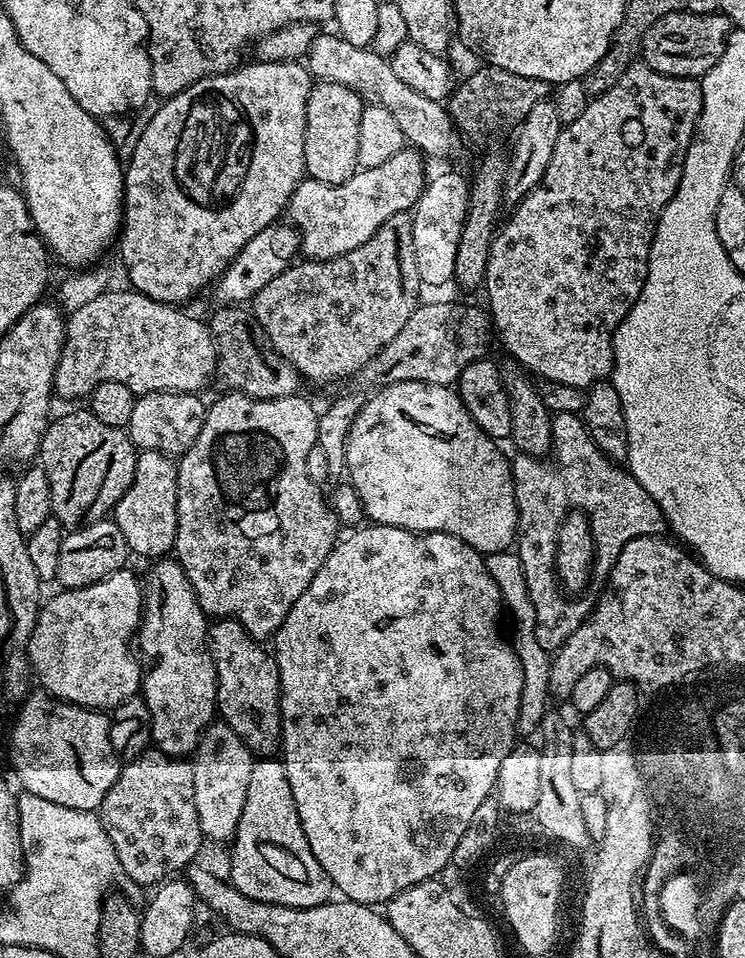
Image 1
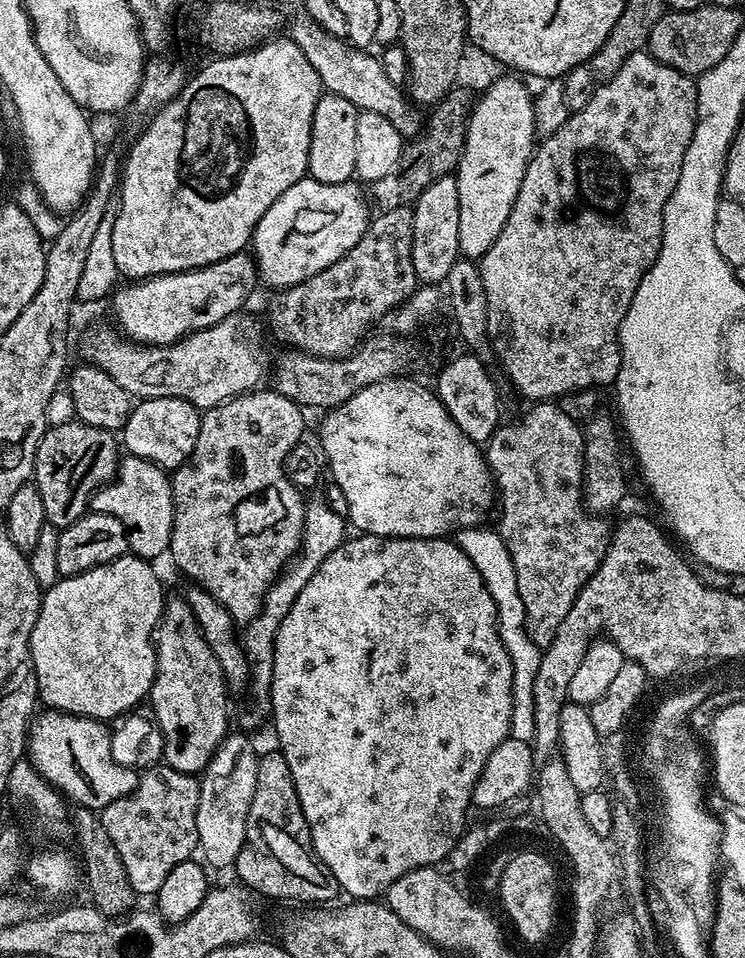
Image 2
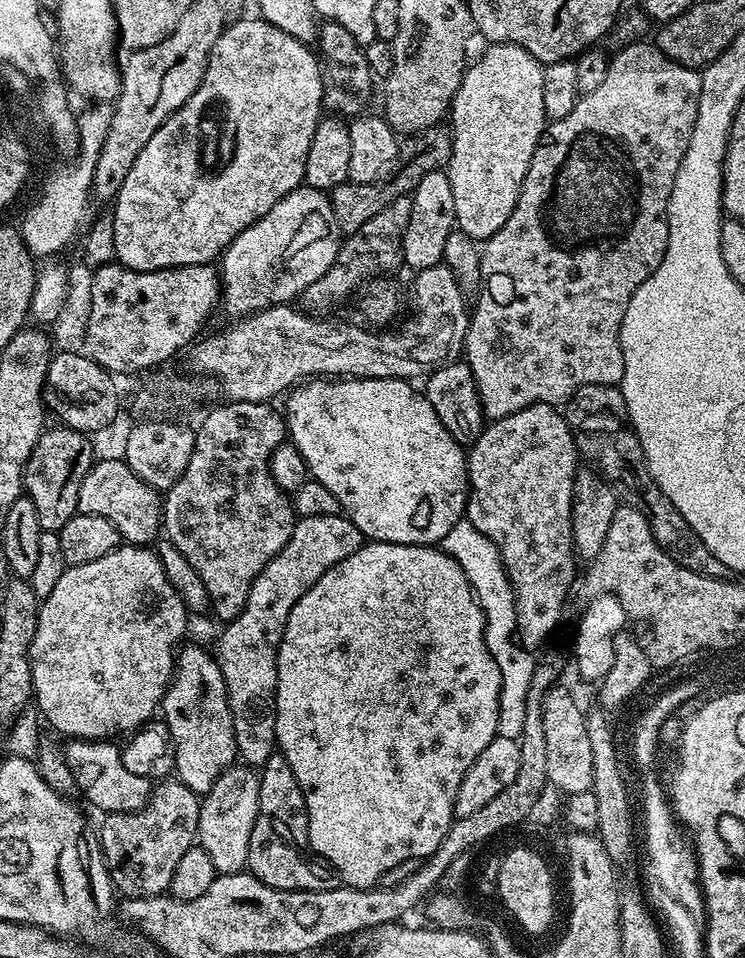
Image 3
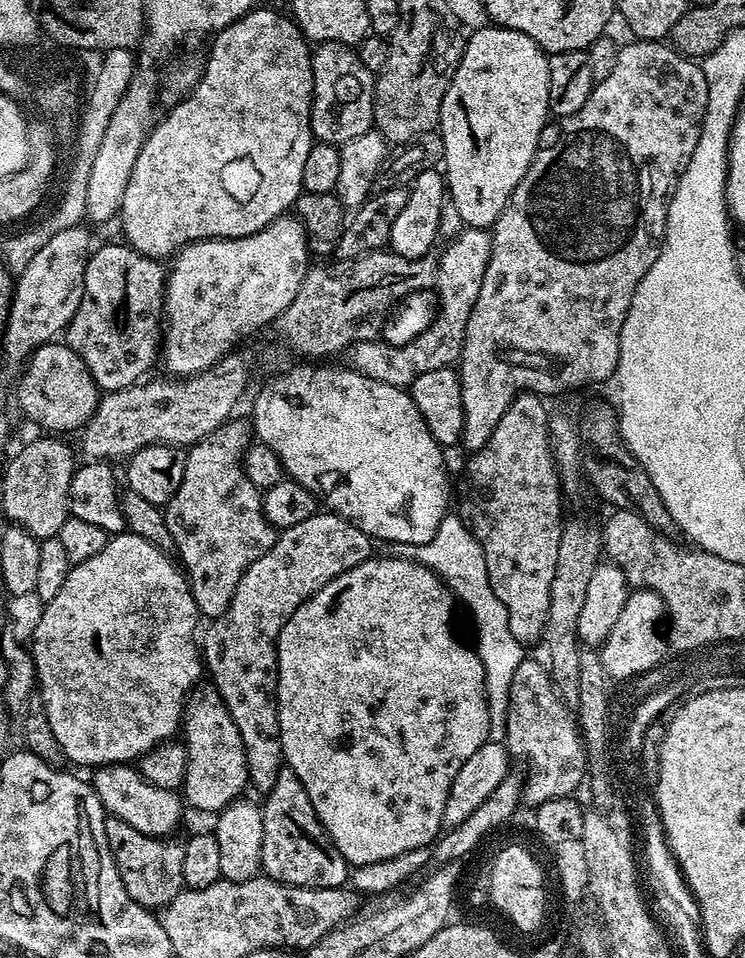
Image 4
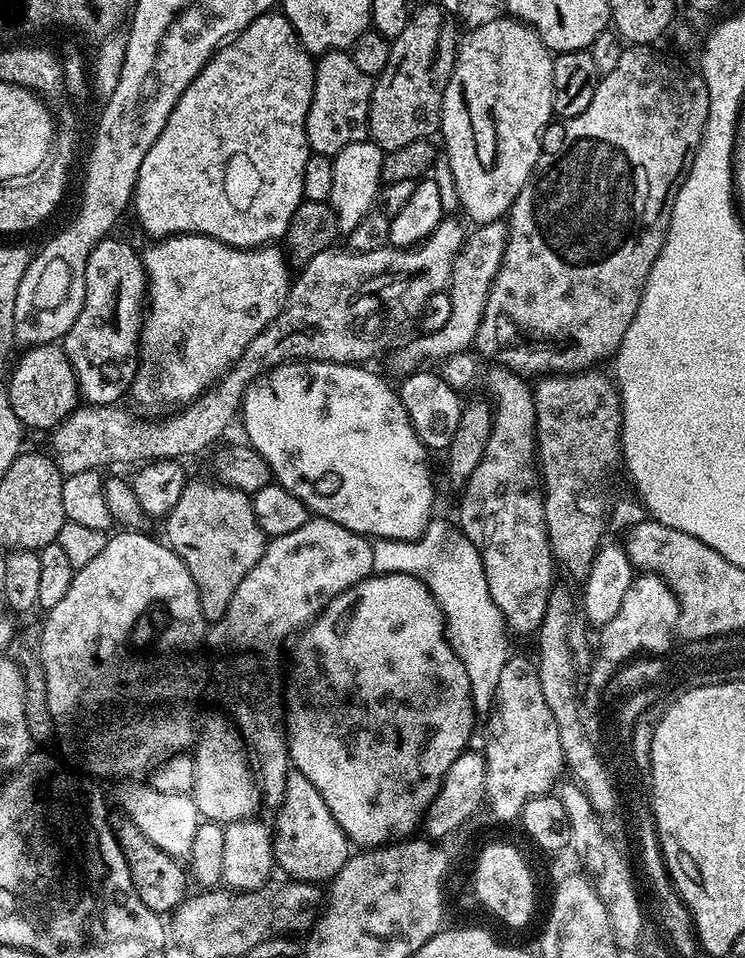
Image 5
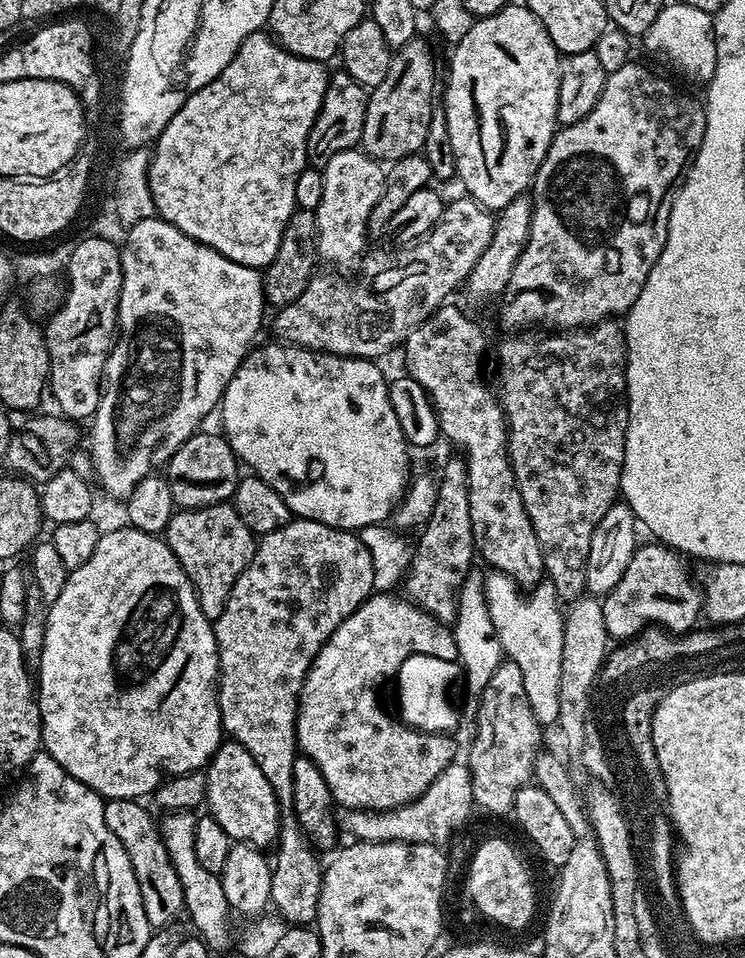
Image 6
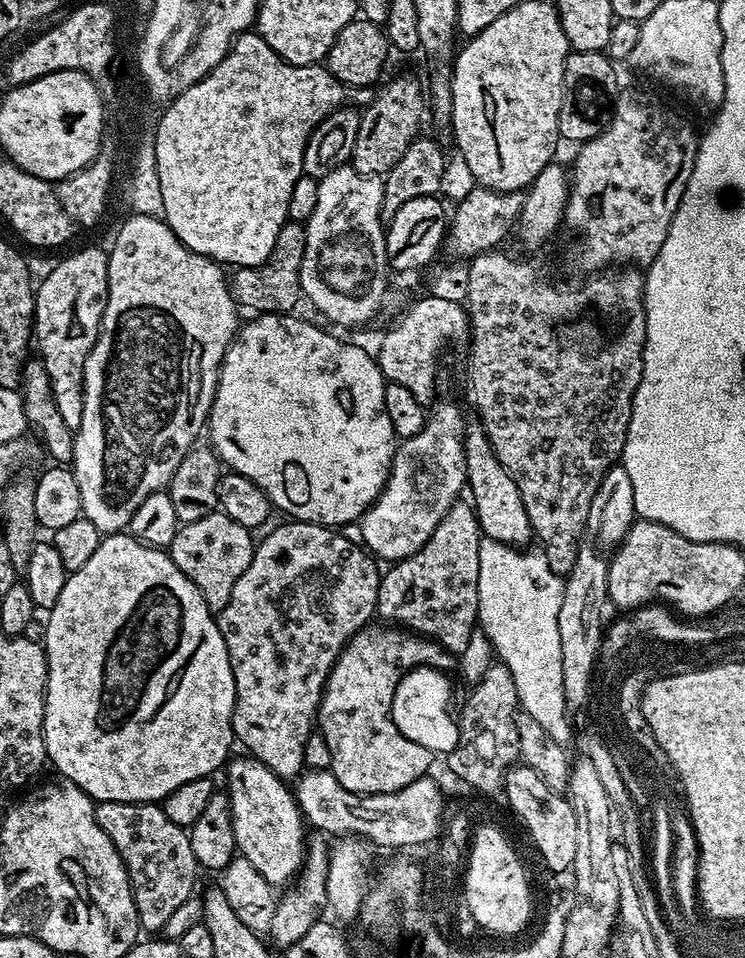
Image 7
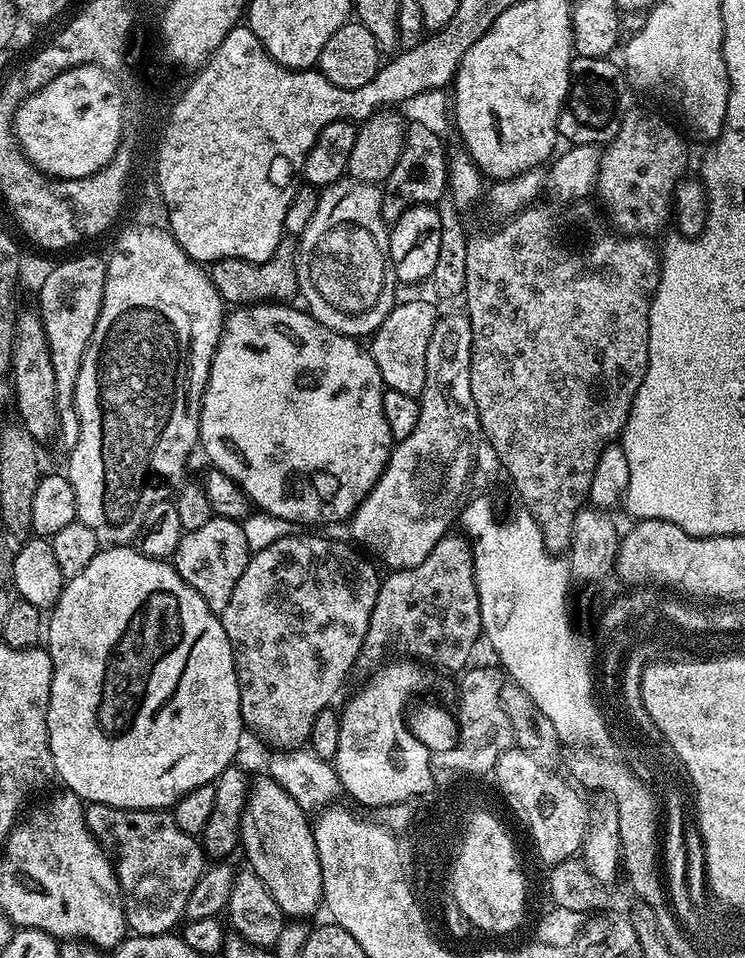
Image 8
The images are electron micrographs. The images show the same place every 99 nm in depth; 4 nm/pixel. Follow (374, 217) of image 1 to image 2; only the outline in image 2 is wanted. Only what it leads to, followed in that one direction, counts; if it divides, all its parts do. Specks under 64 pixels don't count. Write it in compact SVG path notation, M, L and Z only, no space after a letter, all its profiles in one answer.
M311 178L294 182L294 186L290 186L290 190L286 190L286 194L282 194L282 198L278 198L278 202L274 202L266 214L262 214L252 235L250 252L256 262L259 283L271 290L289 288L298 282L306 282L306 278L314 278L314 274L326 270L326 266L338 262L342 254L350 251L370 223L370 204L365 193L364 196L360 193L359 187L361 185L356 182L323 184Z

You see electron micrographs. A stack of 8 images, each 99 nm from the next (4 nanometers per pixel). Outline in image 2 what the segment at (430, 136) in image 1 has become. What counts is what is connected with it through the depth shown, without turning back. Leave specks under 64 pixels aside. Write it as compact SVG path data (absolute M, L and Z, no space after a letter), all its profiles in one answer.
M299 10L290 16L290 23L286 28L287 39L293 40L306 54L310 66L314 66L325 93L346 98L362 112L382 114L406 138L411 138L421 131L422 112L411 99L406 98L401 85L390 82L386 78L386 70L382 70L379 59L371 51L354 48L347 39L330 34L323 24L316 24L314 18L306 10Z

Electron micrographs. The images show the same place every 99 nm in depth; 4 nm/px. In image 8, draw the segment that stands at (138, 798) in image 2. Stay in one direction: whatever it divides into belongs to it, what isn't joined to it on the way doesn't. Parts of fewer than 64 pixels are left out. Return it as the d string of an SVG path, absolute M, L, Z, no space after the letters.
M88 804L84 817L92 837L100 843L116 869L116 881L124 896L127 927L138 936L171 933L175 929L172 927L185 919L190 890L194 890L206 867L201 841L178 830L174 818L164 810Z

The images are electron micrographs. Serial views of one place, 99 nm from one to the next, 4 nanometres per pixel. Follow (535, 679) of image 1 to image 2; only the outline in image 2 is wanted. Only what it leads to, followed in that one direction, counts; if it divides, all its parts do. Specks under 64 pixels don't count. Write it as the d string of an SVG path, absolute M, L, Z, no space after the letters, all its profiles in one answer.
M484 527L461 528L455 533L454 540L464 551L466 558L474 562L474 570L482 574L482 582L486 590L490 590L490 598L494 598L496 629L500 632L500 639L508 649L508 657L512 663L512 713L508 727L511 739L531 741L534 734L534 674L538 656L529 643L530 637L524 627L522 594L518 594L518 574L514 574L510 550L506 550L506 542L502 542L495 527Z

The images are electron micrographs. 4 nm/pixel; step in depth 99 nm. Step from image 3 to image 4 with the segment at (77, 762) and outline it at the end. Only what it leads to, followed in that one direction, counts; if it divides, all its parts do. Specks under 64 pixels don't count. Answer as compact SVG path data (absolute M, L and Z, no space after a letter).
M113 764L97 768L91 773L90 783L96 791L99 807L104 807L109 817L134 826L134 830L142 830L142 834L168 838L180 824L181 797L176 792L162 790L162 786L146 782L146 778L142 778L135 767Z

